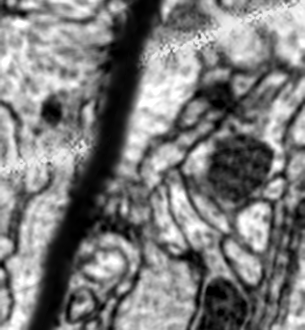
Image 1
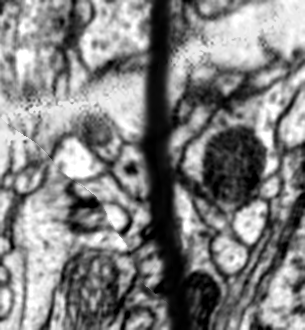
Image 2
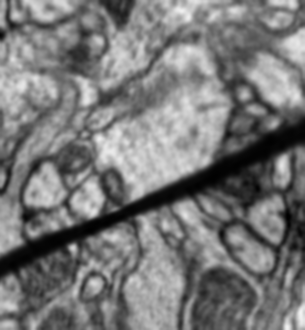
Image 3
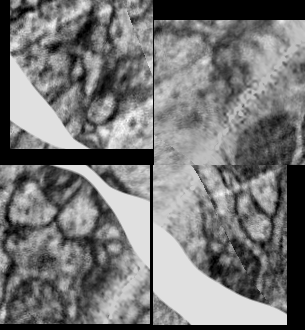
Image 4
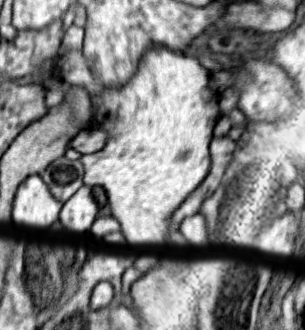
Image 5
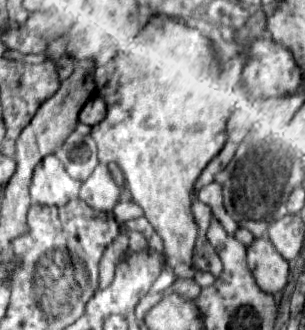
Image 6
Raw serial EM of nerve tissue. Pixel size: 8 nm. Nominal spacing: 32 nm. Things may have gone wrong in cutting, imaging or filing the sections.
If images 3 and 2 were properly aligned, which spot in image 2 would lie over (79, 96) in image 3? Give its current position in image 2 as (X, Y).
(70, 77)

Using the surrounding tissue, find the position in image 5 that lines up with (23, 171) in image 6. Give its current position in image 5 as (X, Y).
(6, 193)

